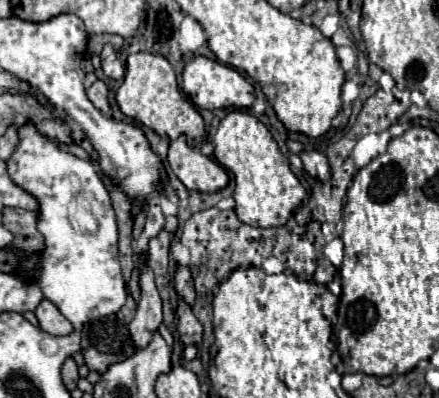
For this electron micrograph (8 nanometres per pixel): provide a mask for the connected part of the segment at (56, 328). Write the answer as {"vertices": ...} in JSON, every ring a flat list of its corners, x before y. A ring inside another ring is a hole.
{"vertices":[[48,299,40,301,40,305,36,307,34,315,38,317,40,329,50,333,50,335,68,335,68,333,72,333,70,321]]}

